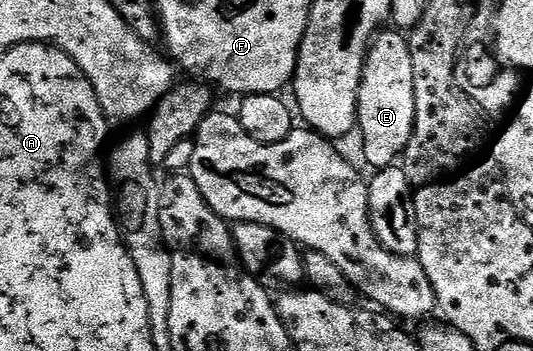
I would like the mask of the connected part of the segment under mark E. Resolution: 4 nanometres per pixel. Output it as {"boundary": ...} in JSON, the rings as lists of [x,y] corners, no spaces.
{"boundary":[[[382,30],[365,56],[357,95],[357,129],[364,139],[365,164],[373,170],[394,167],[404,157],[415,126],[415,73],[408,39],[400,31]]]}

